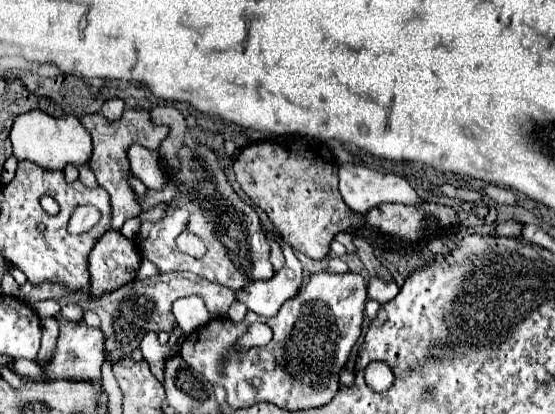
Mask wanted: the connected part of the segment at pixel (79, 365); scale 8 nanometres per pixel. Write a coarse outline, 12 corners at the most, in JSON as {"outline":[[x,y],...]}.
{"outline":[[61,315],[47,379],[101,379],[105,335]]}

